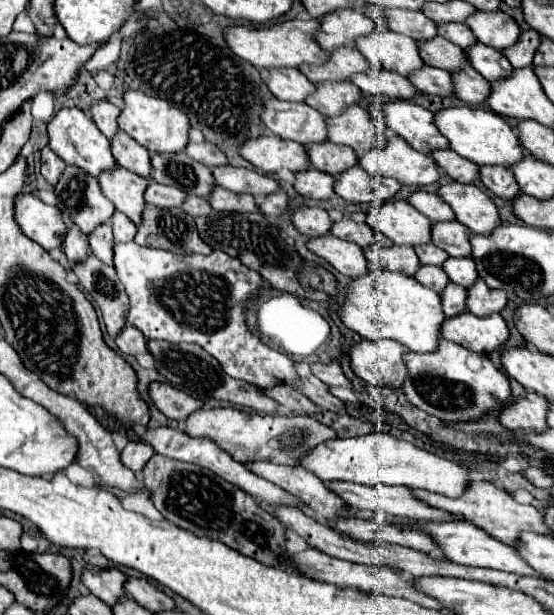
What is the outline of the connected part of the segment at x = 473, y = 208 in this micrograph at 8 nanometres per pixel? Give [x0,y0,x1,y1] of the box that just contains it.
[438,183,502,235]

